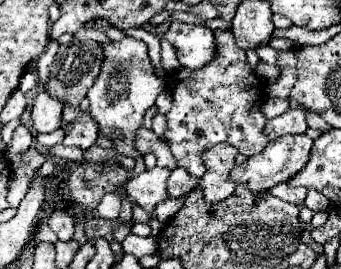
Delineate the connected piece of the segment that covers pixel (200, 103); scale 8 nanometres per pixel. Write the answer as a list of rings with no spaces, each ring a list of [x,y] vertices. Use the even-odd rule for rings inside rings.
[[[215,32],[217,52],[215,58],[199,70],[181,68],[167,78],[167,86],[173,96],[173,108],[167,112],[167,134],[163,136],[171,144],[171,152],[177,164],[187,168],[193,176],[203,176],[199,158],[203,152],[219,142],[229,142],[239,148],[241,154],[259,154],[269,138],[265,134],[267,116],[261,112],[267,100],[267,86],[247,64],[245,52],[227,40],[227,32]]]

